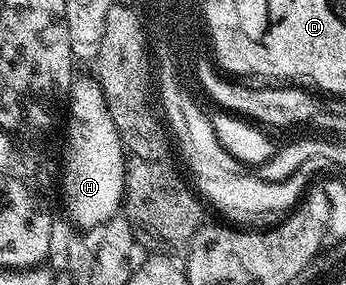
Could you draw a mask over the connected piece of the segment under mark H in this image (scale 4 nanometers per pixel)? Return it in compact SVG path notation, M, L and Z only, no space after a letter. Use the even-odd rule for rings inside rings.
M76 77L67 97L67 108L68 104L65 169L59 172L59 188L65 191L65 208L69 211L70 220L81 230L86 230L109 220L106 216L98 216L97 211L104 208L115 214L122 211L127 151L96 77ZM80 208L85 209L84 216L81 216Z

